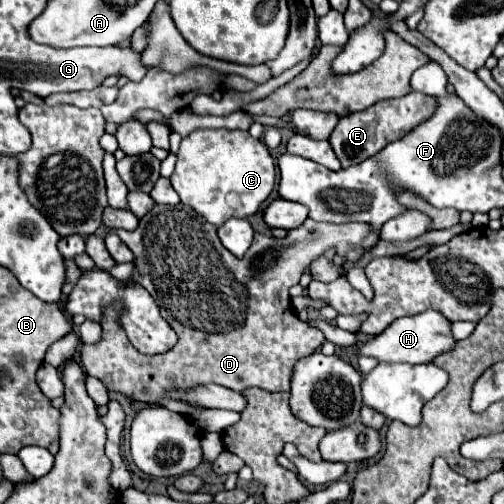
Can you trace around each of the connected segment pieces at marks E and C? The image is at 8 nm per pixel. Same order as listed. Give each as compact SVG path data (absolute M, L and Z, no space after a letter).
M411 91L403 97L383 99L375 105L367 107L365 111L357 111L357 113L349 113L349 115L341 117L329 137L329 143L331 143L337 159L341 161L341 167L361 163L367 157L381 151L387 143L401 139L403 135L407 135L407 131L413 131L419 123L423 123L423 119L429 119L435 113L437 105L439 105L439 99L435 99L431 95L415 93L415 91Z
M201 129L193 131L181 141L177 151L175 173L171 175L171 185L179 193L181 203L193 207L199 215L203 215L215 227L223 225L231 217L249 217L259 205L269 197L275 185L275 163L261 139L253 139L247 131L231 131L231 129Z

